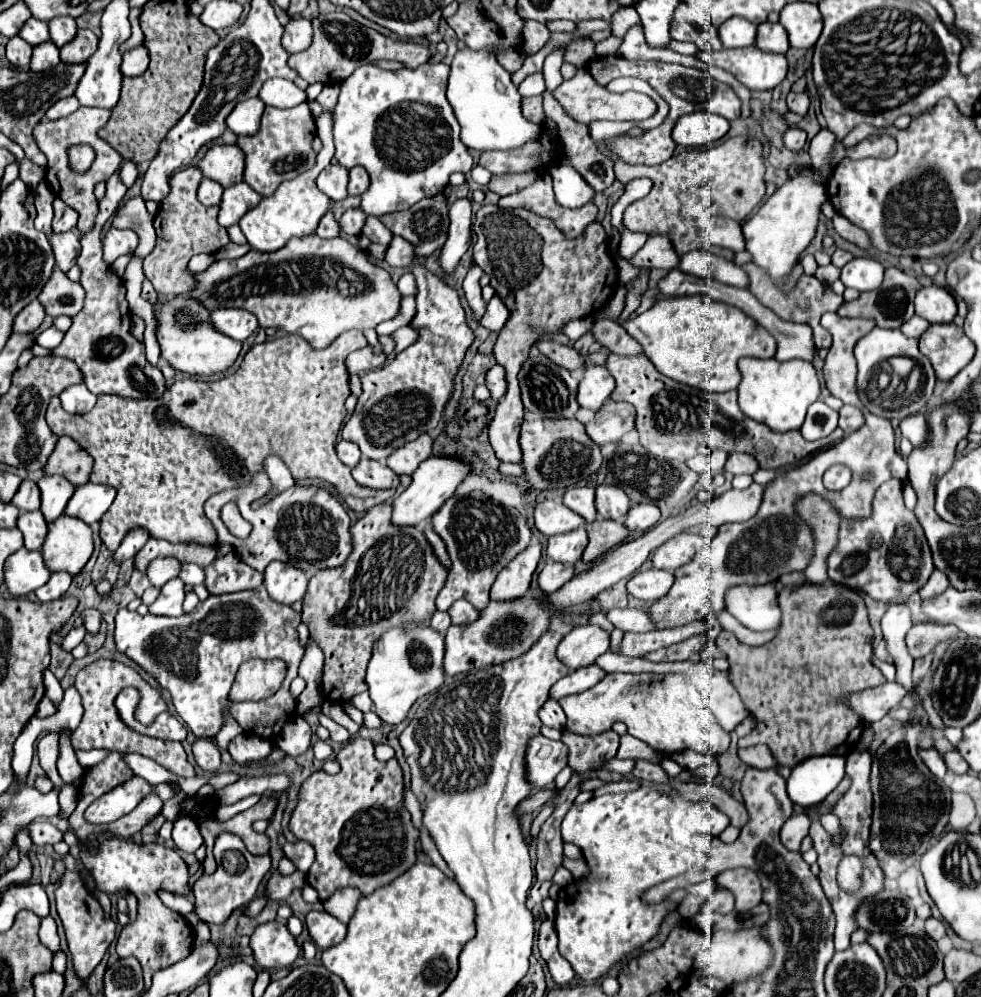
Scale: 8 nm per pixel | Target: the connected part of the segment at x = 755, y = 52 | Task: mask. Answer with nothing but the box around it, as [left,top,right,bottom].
[695,46,787,90]

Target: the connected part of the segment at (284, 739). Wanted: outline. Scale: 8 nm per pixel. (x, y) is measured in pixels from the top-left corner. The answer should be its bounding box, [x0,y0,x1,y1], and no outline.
[275,716,311,756]

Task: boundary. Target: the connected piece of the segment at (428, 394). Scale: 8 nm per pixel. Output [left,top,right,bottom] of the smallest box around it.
[341,264,473,460]

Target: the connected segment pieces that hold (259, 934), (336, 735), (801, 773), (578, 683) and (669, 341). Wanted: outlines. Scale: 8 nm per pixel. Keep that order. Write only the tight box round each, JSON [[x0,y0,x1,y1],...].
[[251,922,301,970],[319,710,349,744],[787,756,843,808],[551,664,605,700],[623,294,777,392]]

